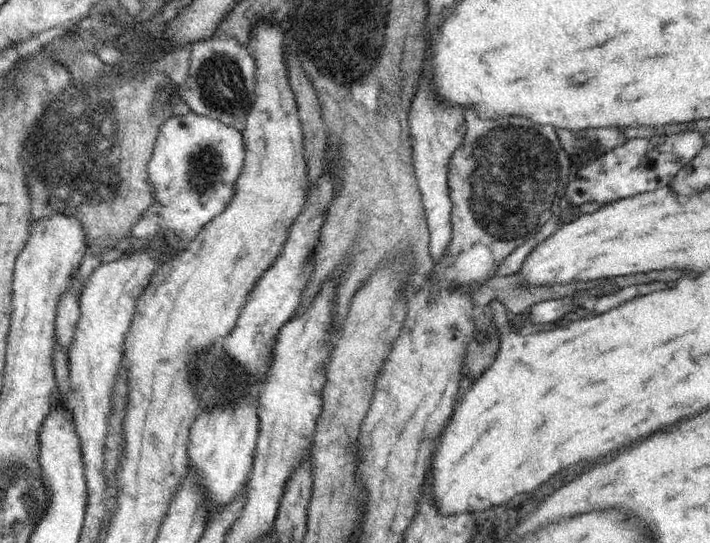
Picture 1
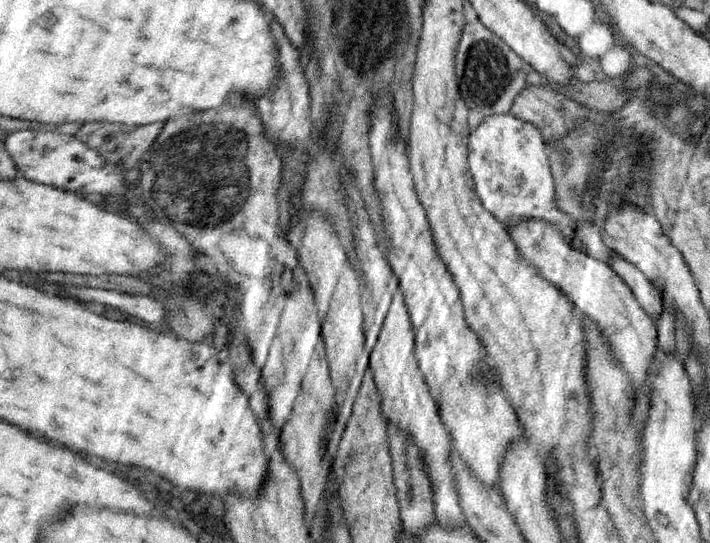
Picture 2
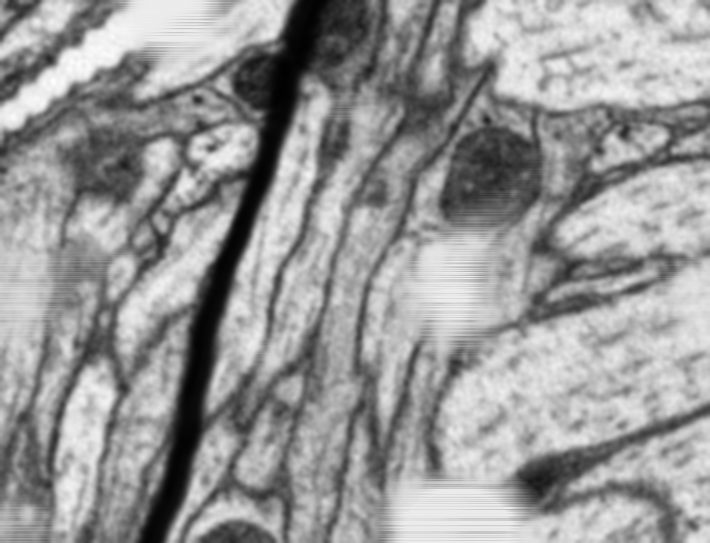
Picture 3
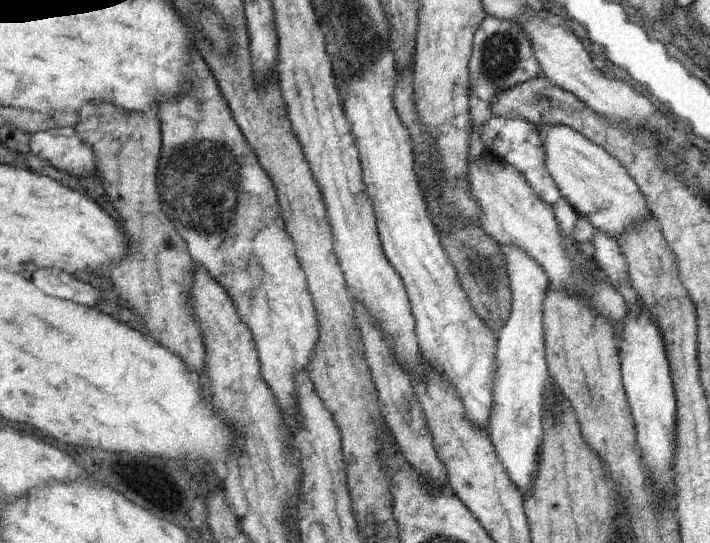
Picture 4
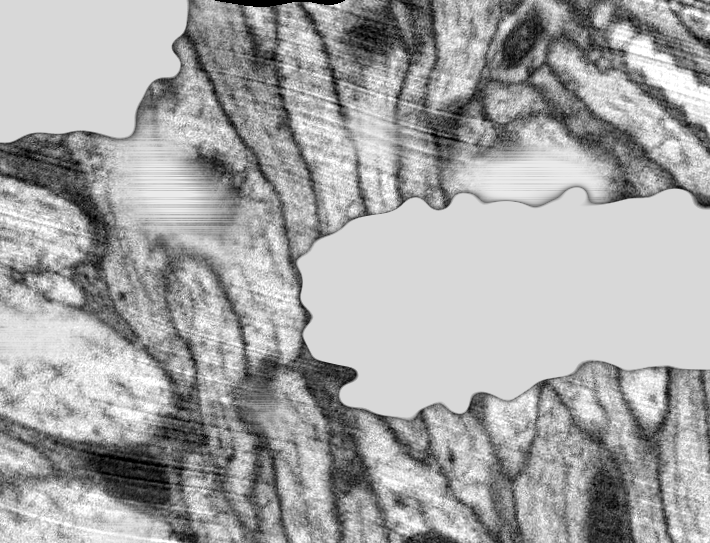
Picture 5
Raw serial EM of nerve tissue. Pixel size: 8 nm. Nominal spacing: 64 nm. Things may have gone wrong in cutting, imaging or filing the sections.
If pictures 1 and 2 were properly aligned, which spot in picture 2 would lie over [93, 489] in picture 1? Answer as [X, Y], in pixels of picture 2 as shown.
[634, 483]

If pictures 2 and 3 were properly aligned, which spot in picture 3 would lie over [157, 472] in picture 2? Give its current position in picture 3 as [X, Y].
[532, 473]

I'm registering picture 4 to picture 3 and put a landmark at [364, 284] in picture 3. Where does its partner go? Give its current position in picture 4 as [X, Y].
[316, 300]

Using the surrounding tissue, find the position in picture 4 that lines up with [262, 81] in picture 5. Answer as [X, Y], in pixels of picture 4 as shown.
[263, 75]

